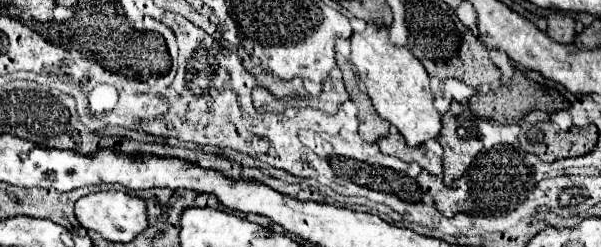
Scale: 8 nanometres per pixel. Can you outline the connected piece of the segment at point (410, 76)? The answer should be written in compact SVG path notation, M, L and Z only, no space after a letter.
M371 23L363 33L353 35L351 61L359 69L359 77L365 83L377 113L399 129L407 145L419 147L425 141L439 137L441 115L433 107L429 75L423 69L423 63L407 47L397 47L389 41L387 27Z

